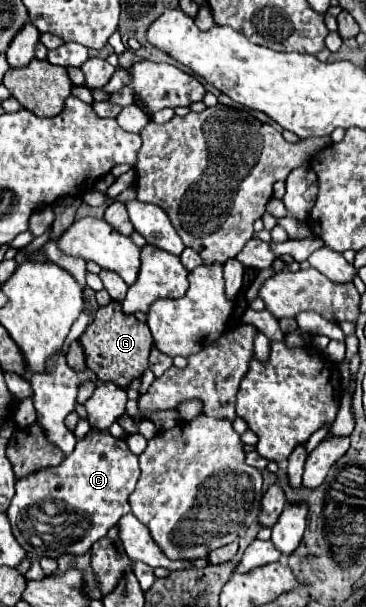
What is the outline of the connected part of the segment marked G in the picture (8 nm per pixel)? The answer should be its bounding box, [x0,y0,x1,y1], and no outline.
[80,301,152,389]

